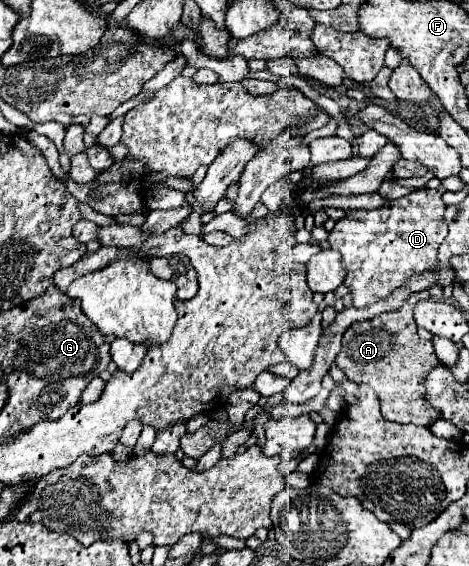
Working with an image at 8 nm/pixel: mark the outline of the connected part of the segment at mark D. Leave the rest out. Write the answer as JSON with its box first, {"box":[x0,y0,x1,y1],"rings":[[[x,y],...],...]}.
{"box":[328,189,448,307],"rings":[[[418,189],[372,211],[346,211],[346,215],[336,221],[328,243],[344,257],[348,271],[344,285],[352,289],[354,307],[366,307],[378,299],[386,299],[386,295],[406,283],[410,275],[438,267],[438,247],[448,235],[442,219],[444,209],[446,205],[436,189]]]}

